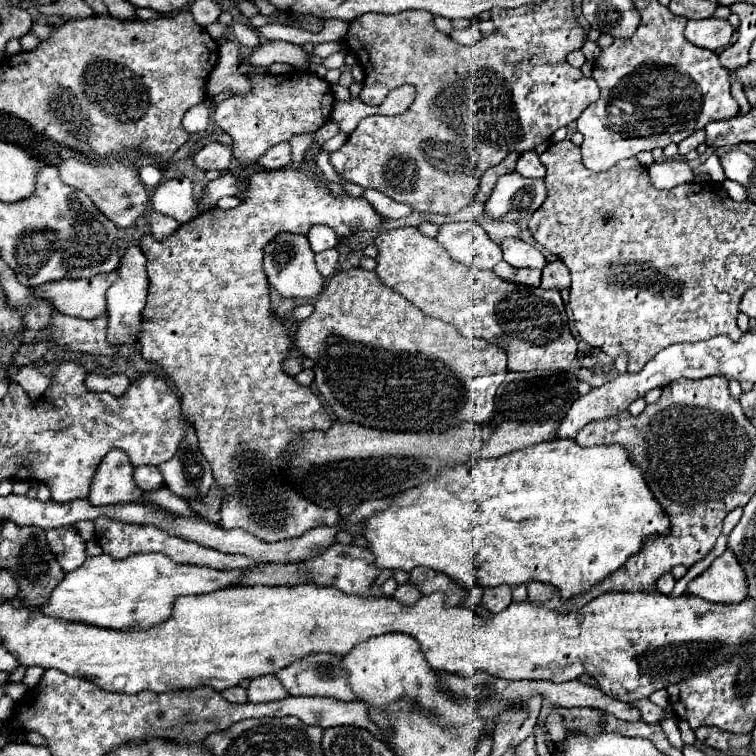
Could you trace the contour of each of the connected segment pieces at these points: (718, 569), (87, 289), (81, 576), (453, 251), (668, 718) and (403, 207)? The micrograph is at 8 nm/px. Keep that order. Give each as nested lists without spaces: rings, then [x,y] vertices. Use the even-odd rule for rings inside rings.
[[[725,550],[713,564],[687,584],[685,594],[699,596],[715,604],[737,604],[747,594],[745,572],[731,550]]]
[[[109,272],[83,280],[55,280],[33,292],[37,298],[53,302],[61,314],[91,320],[105,312],[105,292],[115,280],[117,272]]]
[[[107,554],[87,558],[83,566],[67,572],[65,578],[53,590],[49,604],[41,610],[47,616],[63,620],[79,620],[111,630],[149,630],[173,614],[173,604],[179,596],[209,594],[229,586],[237,586],[245,576],[243,570],[211,570],[201,566],[175,564],[165,554],[135,554],[123,560],[115,560]]]
[[[447,222],[441,224],[435,236],[453,260],[459,260],[471,268],[491,270],[501,262],[501,248],[477,222]]]
[[[665,708],[663,710],[665,712],[665,716],[663,716],[663,720],[661,720],[661,726],[663,726],[663,732],[665,732],[665,736],[669,738],[669,742],[675,746],[675,748],[683,748],[685,744],[683,744],[683,740],[681,740],[681,736],[679,736],[679,726],[677,726],[677,718],[673,716],[673,712],[671,712],[671,708]]]
[[[365,190],[365,200],[369,200],[375,210],[379,210],[381,218],[405,218],[413,212],[407,208],[407,204],[399,204],[377,190]]]

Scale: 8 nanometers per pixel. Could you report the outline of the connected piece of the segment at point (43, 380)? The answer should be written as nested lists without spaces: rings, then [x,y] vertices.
[[[33,364],[21,366],[13,380],[17,380],[17,382],[25,388],[25,392],[27,392],[31,398],[41,396],[41,392],[49,386],[49,378],[43,376],[43,374],[41,374]]]

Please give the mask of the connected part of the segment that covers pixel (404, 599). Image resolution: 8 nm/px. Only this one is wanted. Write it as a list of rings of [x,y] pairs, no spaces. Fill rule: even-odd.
[[[401,584],[401,586],[397,586],[393,598],[405,606],[411,606],[421,598],[421,592],[413,584]]]

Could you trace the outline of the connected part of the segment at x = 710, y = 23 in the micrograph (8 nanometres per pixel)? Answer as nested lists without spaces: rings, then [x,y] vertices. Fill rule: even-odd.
[[[707,18],[707,20],[689,20],[685,28],[685,38],[707,50],[725,48],[733,36],[733,26],[727,20]]]

